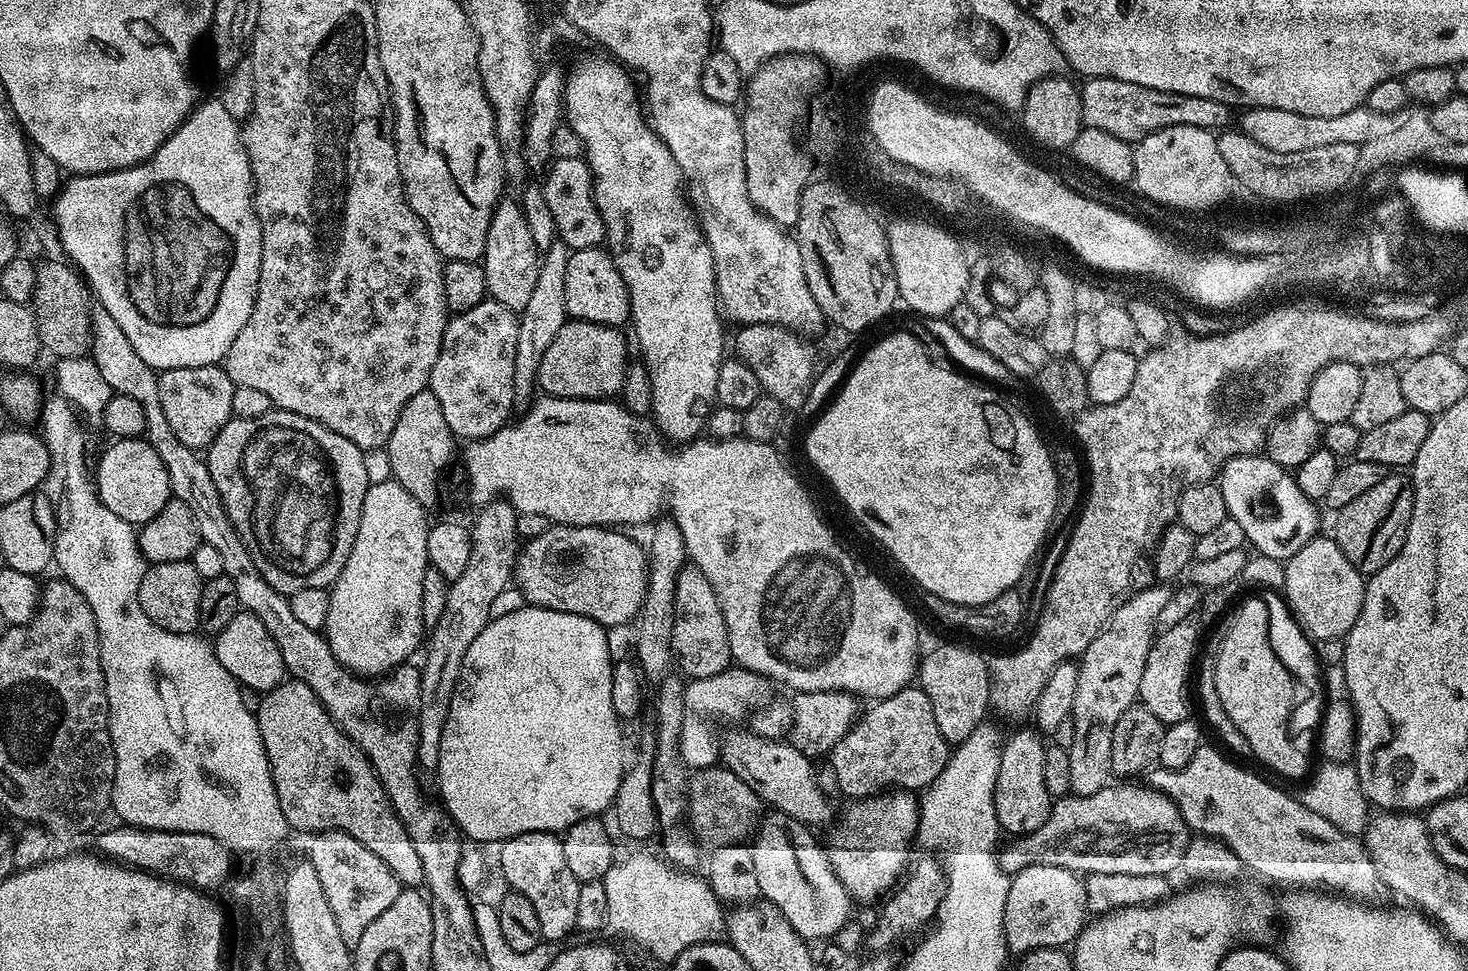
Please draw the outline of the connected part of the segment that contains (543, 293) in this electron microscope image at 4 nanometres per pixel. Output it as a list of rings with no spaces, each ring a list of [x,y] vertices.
[[[559,242],[552,244],[548,252],[543,253],[538,270],[538,282],[534,282],[534,290],[526,306],[518,313],[518,346],[514,346],[514,386],[512,399],[515,407],[527,409],[533,399],[532,388],[537,387],[538,370],[542,366],[542,354],[550,347],[550,342],[558,338],[562,326],[569,319],[566,310],[566,262],[571,258],[573,249]]]

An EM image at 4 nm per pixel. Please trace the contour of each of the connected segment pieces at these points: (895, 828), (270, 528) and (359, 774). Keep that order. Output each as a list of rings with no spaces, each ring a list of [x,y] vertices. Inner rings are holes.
[[[888,790],[849,804],[852,805],[845,810],[840,825],[832,832],[832,848],[830,844],[827,849],[828,860],[853,901],[879,901],[901,883],[909,867],[908,855],[912,852],[912,844],[914,848],[920,825],[920,802],[911,791]]]
[[[273,410],[262,414],[262,418],[231,419],[226,426],[212,439],[212,443],[206,449],[206,459],[210,478],[214,478],[214,486],[218,486],[218,494],[222,498],[222,506],[234,526],[234,530],[242,538],[250,558],[254,558],[254,566],[258,566],[258,574],[274,586],[274,590],[285,594],[291,594],[307,588],[328,588],[338,578],[342,566],[346,566],[346,558],[354,546],[354,538],[358,534],[358,522],[362,518],[362,502],[366,498],[366,490],[370,483],[368,477],[368,464],[364,461],[365,449],[354,446],[342,434],[334,434],[326,426],[322,426],[313,420],[307,420],[305,416],[299,416],[293,412]]]
[[[288,678],[277,688],[272,688],[268,692],[263,693],[259,700],[260,705],[255,705],[254,715],[258,722],[258,730],[262,734],[262,746],[266,746],[266,758],[272,771],[274,790],[278,794],[278,806],[282,806],[282,814],[286,818],[289,829],[296,831],[297,828],[298,831],[305,832],[305,834],[313,832],[345,832],[350,834],[354,838],[358,838],[358,842],[362,842],[362,846],[366,846],[366,850],[370,850],[370,854],[378,854],[378,858],[382,858],[382,862],[386,862],[386,866],[390,866],[390,870],[400,880],[403,887],[423,889],[424,871],[422,870],[422,858],[418,858],[418,850],[414,850],[414,842],[410,842],[410,834],[406,834],[404,823],[398,818],[398,814],[394,810],[394,806],[390,802],[382,782],[376,777],[376,771],[372,768],[372,763],[364,756],[363,750],[330,718],[328,711],[318,702],[314,690],[310,690],[310,686],[306,686],[306,682]]]

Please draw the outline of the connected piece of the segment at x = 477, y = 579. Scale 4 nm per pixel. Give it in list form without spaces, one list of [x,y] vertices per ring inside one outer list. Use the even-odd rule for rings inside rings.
[[[497,498],[491,504],[479,509],[476,521],[470,524],[472,545],[470,546],[470,562],[466,566],[462,578],[451,581],[446,598],[446,610],[442,610],[442,618],[431,625],[426,636],[428,653],[424,656],[424,664],[420,668],[420,709],[418,710],[418,750],[416,763],[421,773],[435,773],[442,746],[442,730],[446,726],[446,714],[450,714],[450,702],[454,698],[456,683],[466,658],[466,650],[470,650],[470,642],[482,634],[482,630],[493,619],[492,607],[496,599],[503,594],[514,580],[516,561],[522,547],[516,541],[516,519],[518,513],[507,500]]]

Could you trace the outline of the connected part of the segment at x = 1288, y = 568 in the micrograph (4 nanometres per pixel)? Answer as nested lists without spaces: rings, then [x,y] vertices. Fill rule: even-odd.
[[[1317,534],[1313,540],[1306,542],[1306,546],[1302,546],[1302,550],[1298,550],[1298,554],[1294,554],[1286,561],[1284,565],[1285,584],[1282,589],[1282,595],[1287,601],[1289,610],[1300,624],[1301,630],[1316,642],[1338,640],[1347,636],[1362,610],[1366,583],[1365,577],[1353,566],[1350,558],[1346,558],[1346,554],[1342,554],[1335,539],[1331,535],[1324,535]]]

